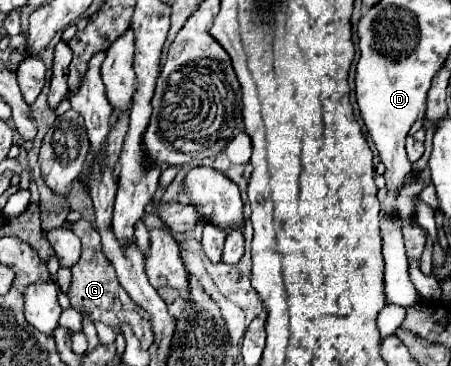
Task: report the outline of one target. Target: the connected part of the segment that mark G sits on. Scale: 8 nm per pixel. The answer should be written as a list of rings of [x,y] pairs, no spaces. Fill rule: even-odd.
[[[81,218],[79,222],[65,222],[65,228],[71,228],[83,242],[83,254],[81,260],[73,266],[73,284],[69,290],[69,300],[71,306],[77,308],[79,312],[89,312],[93,322],[103,322],[103,324],[111,324],[117,332],[119,332],[119,324],[127,322],[131,324],[133,332],[137,334],[141,348],[149,350],[149,346],[153,344],[153,330],[151,330],[151,318],[149,314],[141,312],[141,308],[137,308],[137,304],[133,304],[133,300],[129,298],[129,294],[121,288],[121,284],[117,282],[115,276],[115,268],[109,264],[109,260],[103,256],[101,252],[101,238],[99,232],[93,228],[93,224],[85,218]]]

